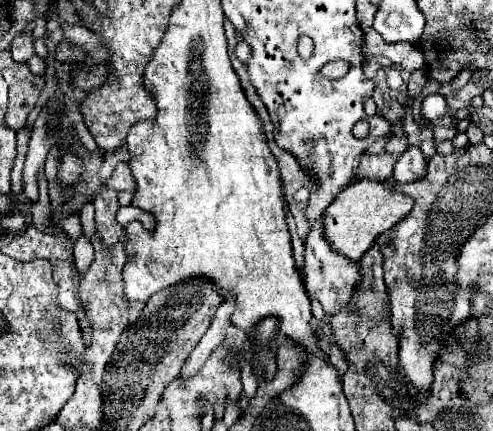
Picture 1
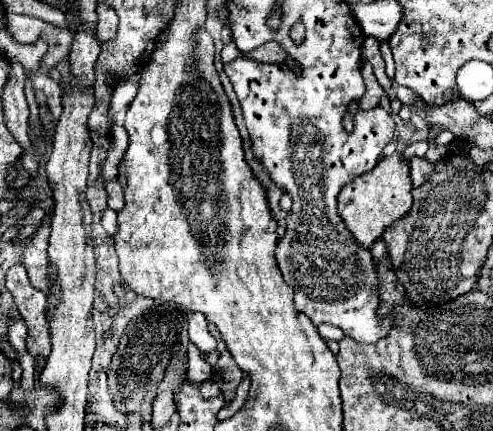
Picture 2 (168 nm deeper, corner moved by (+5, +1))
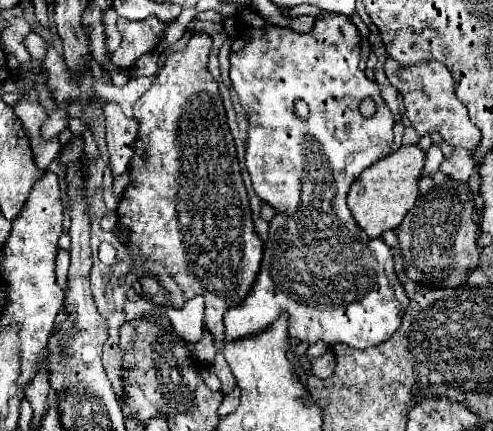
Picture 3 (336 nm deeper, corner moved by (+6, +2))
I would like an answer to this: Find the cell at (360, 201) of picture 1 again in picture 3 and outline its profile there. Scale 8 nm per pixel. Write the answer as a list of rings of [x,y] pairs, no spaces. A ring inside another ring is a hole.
[[[402,145],[398,151],[392,151],[388,157],[376,161],[358,177],[358,181],[354,181],[348,193],[348,207],[356,223],[366,231],[370,239],[380,237],[388,229],[396,229],[404,215],[414,207],[422,167],[424,151],[420,151],[416,145]]]

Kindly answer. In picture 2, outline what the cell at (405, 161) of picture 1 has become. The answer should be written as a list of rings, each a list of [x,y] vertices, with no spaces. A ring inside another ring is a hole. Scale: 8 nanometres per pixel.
[[[411,158],[407,162],[409,162],[409,168],[411,168],[411,178],[413,178],[415,188],[421,186],[431,176],[431,172],[435,170],[435,164],[427,162],[425,158]]]

